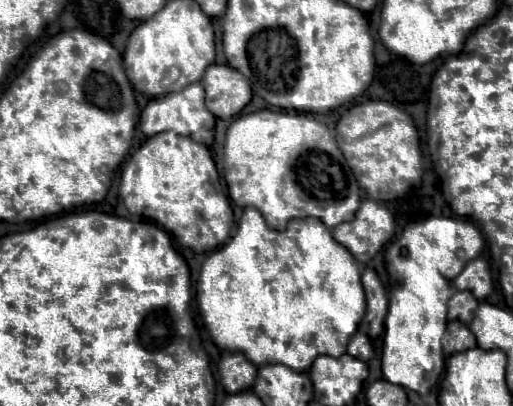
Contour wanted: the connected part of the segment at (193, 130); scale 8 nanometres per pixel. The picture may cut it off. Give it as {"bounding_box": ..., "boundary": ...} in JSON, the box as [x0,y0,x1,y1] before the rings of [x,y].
{"bounding_box":[141,83,215,145],"boundary":[[[191,83],[177,93],[167,93],[163,97],[151,99],[141,113],[141,131],[145,135],[157,135],[161,131],[175,131],[175,133],[187,135],[203,145],[211,145],[213,133],[215,133],[215,117],[205,107],[205,91],[201,91],[201,85]]]}

